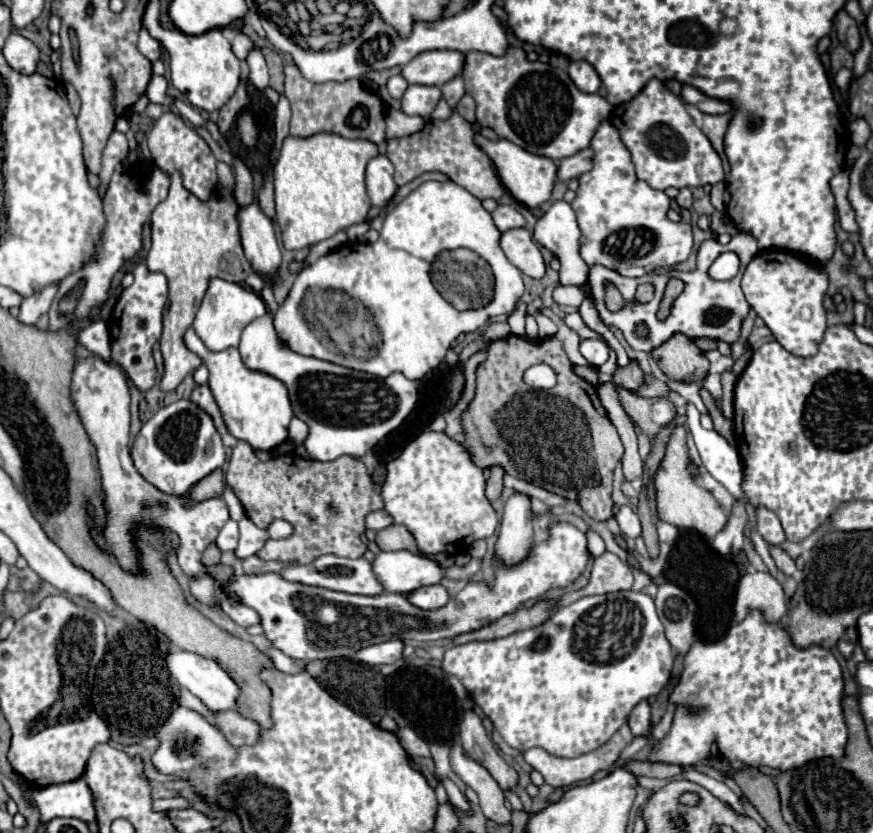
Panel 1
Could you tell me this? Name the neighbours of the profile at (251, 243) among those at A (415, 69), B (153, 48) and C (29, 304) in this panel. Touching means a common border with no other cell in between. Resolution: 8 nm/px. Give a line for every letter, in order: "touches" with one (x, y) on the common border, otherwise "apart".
A: apart
B: apart
C: apart

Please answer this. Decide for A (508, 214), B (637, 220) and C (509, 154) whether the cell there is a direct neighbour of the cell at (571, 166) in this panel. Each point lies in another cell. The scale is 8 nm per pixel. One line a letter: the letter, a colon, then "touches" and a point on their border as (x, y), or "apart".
A: apart
B: touches (592, 162)
C: touches (556, 171)

